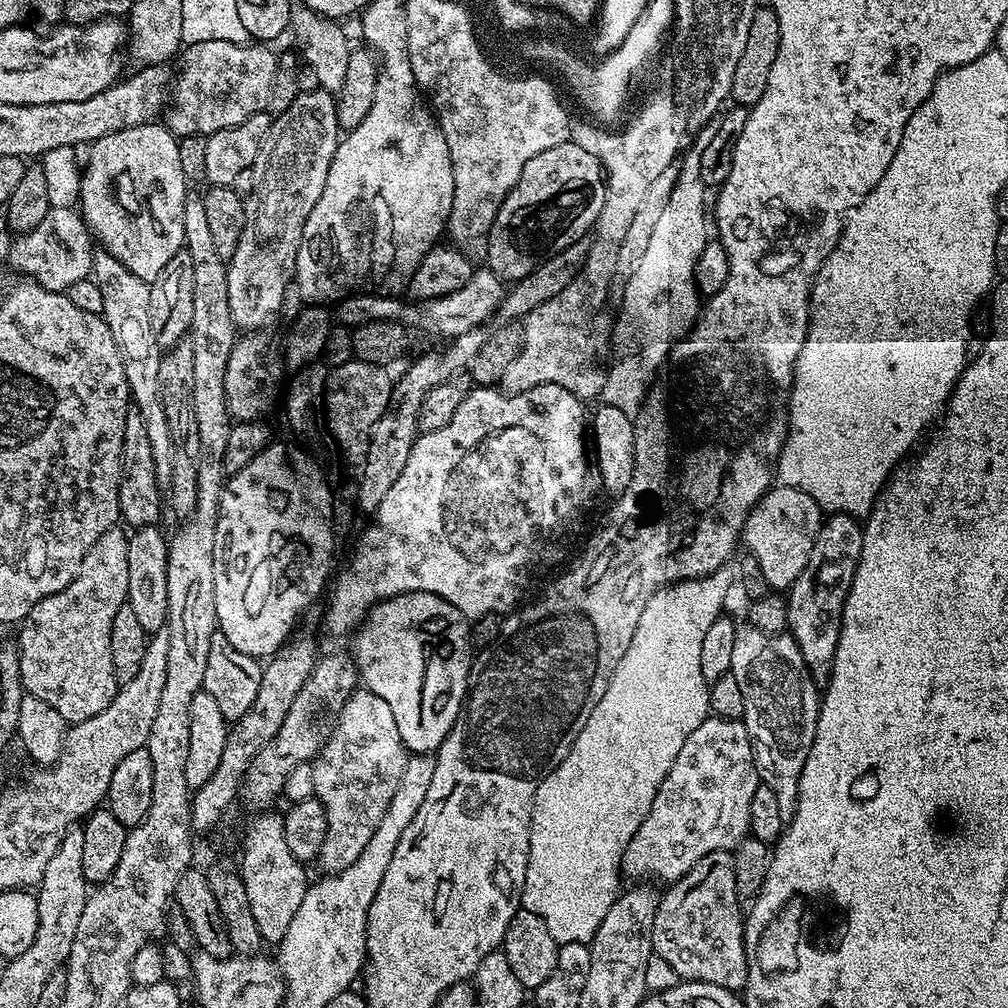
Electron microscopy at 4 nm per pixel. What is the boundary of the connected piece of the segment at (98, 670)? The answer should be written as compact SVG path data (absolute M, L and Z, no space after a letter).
M120 526L106 530L90 546L70 586L42 598L19 625L18 651L24 691L54 706L69 725L102 714L116 696L118 681L110 654L110 626L114 626L118 606L128 598L128 537L129 533Z

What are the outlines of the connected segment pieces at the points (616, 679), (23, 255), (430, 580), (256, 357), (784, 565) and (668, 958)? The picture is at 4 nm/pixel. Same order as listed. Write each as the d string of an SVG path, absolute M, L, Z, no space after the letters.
M725 566L712 573L710 576L702 576L698 580L682 580L671 586L665 586L648 599L646 610L642 610L642 618L638 630L634 630L634 638L630 642L630 650L618 662L618 666L612 675L610 686L606 694L602 694L602 702L594 706L594 714L582 726L578 738L574 738L574 746L570 746L570 754L553 770L550 775L538 786L532 803L532 829L530 830L530 854L526 866L526 878L524 879L524 890L522 893L522 908L531 914L536 914L546 922L546 928L550 937L554 938L559 945L578 942L579 944L591 945L598 926L602 926L602 918L606 918L606 910L616 901L622 891L622 869L620 863L624 857L626 846L630 838L642 826L646 814L650 814L650 806L654 806L654 794L658 794L658 786L662 786L662 778L670 770L674 758L678 758L684 751L684 745L698 730L700 723L708 719L710 709L708 707L708 690L710 684L702 676L701 649L702 640L707 630L716 619L725 611L724 599L728 596L728 587L732 584L731 567Z
M51 207L38 226L13 239L7 263L16 267L21 277L36 281L46 290L67 293L72 290L68 288L91 277L93 251L94 237L79 211L75 207Z
M539 384L525 392L511 394L496 386L473 387L446 426L417 435L414 446L410 450L410 458L406 458L406 467L403 468L402 474L398 474L398 482L394 482L394 487L386 494L382 506L378 506L378 510L374 513L376 524L370 525L361 534L360 541L352 552L352 561L349 562L348 569L338 573L337 576L335 573L331 581L332 597L329 598L328 609L324 612L325 626L334 635L347 637L371 612L373 604L379 604L382 600L391 600L393 596L401 596L407 592L434 594L450 602L465 618L504 614L515 609L521 603L520 595L527 590L528 583L539 572L554 567L559 560L569 559L568 551L571 550L572 543L579 538L580 531L588 520L588 511L596 500L598 484L594 479L590 448L586 443L586 408L585 412L584 408L582 401L574 394L570 394L570 390L553 384Z
M252 330L241 335L226 362L224 390L228 415L233 421L258 420L267 417L272 407L277 407L276 387L285 379L286 361L281 341L269 330Z
M774 486L752 509L748 521L744 523L742 540L745 545L748 543L748 548L752 551L749 552L751 559L758 562L769 589L787 590L792 587L792 583L798 578L798 574L802 574L802 570L810 558L810 550L814 550L814 542L820 532L821 523L821 508L814 502L814 498L810 498L810 494L806 494L797 488Z
M731 851L706 854L706 858L702 858L702 862L698 862L694 865L681 880L677 880L674 884L667 885L666 891L668 891L668 893L663 893L663 895L660 896L660 904L657 906L656 913L654 914L654 930L652 931L653 953L660 956L662 962L666 962L666 966L670 966L670 970L674 970L674 974L681 981L697 980L698 982L710 982L714 986L722 986L726 990L739 993L748 980L748 959L746 958L746 950L744 949L742 908L740 912L742 901L736 889L736 875L734 874L734 862L732 861Z

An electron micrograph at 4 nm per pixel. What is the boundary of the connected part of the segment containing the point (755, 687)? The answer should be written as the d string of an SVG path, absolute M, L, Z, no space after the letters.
M751 626L737 631L730 675L742 689L742 719L752 739L752 755L756 757L760 783L774 790L778 807L785 818L790 818L796 813L802 768L806 766L810 746L814 746L821 689L802 658L802 650L798 650L798 642L790 634L772 636Z

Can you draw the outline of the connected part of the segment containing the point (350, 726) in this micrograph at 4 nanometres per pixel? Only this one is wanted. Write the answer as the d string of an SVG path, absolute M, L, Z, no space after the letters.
M360 686L351 692L346 702L335 713L336 729L327 733L323 746L311 761L312 788L315 799L322 802L326 810L326 838L320 847L318 864L321 864L328 874L335 874L346 870L366 850L366 842L374 835L375 828L386 814L394 790L401 781L402 772L410 757L407 748L402 742L402 734L398 734L398 722L394 722L394 714L378 694Z

